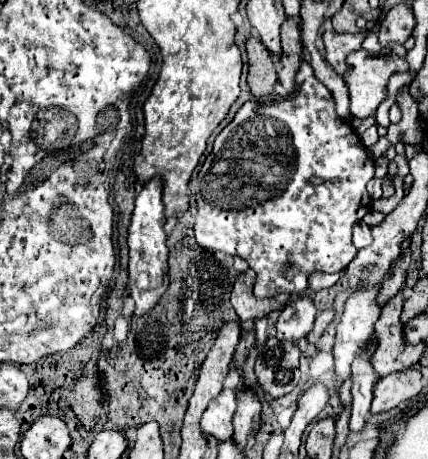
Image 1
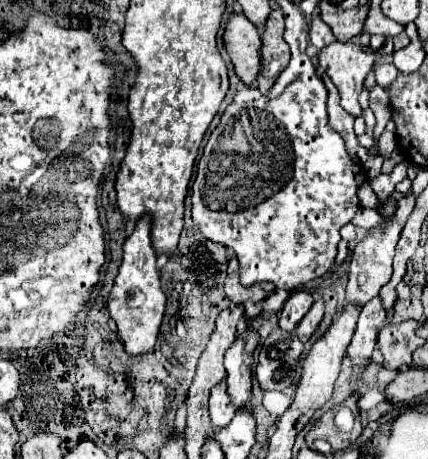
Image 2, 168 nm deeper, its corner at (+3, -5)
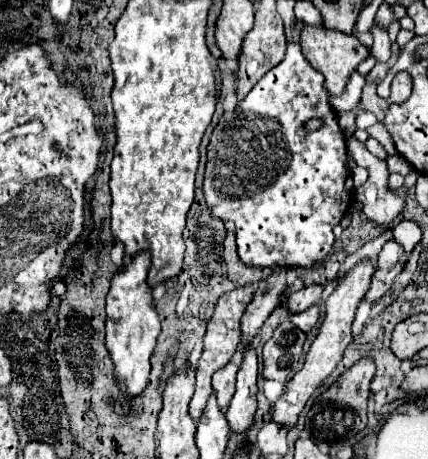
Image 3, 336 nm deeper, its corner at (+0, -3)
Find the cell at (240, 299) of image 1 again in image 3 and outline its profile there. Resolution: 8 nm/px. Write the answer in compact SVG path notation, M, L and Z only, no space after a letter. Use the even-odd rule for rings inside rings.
M227 232L223 244L225 244L223 258L225 258L227 270L229 270L231 282L235 282L239 286L257 284L259 280L263 280L269 274L269 270L265 270L265 268L253 268L253 266L247 266L241 262L241 258L237 254L237 246L235 246L235 232Z

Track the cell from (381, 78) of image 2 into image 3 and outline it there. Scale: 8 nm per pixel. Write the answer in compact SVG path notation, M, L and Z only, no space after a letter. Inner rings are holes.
M373 22L373 26L371 26L369 32L373 34L371 52L373 52L375 60L377 60L377 62L389 60L389 56L391 56L391 40L389 40L389 36L387 36L387 30L385 30L383 26L379 26L377 22Z

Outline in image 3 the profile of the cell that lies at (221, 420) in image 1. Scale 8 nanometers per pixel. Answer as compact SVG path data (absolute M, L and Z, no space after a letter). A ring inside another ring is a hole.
M229 360L221 370L217 370L213 374L213 388L217 394L217 402L221 406L221 410L227 410L233 392L235 392L235 374L239 370L239 364L235 364L233 360Z

